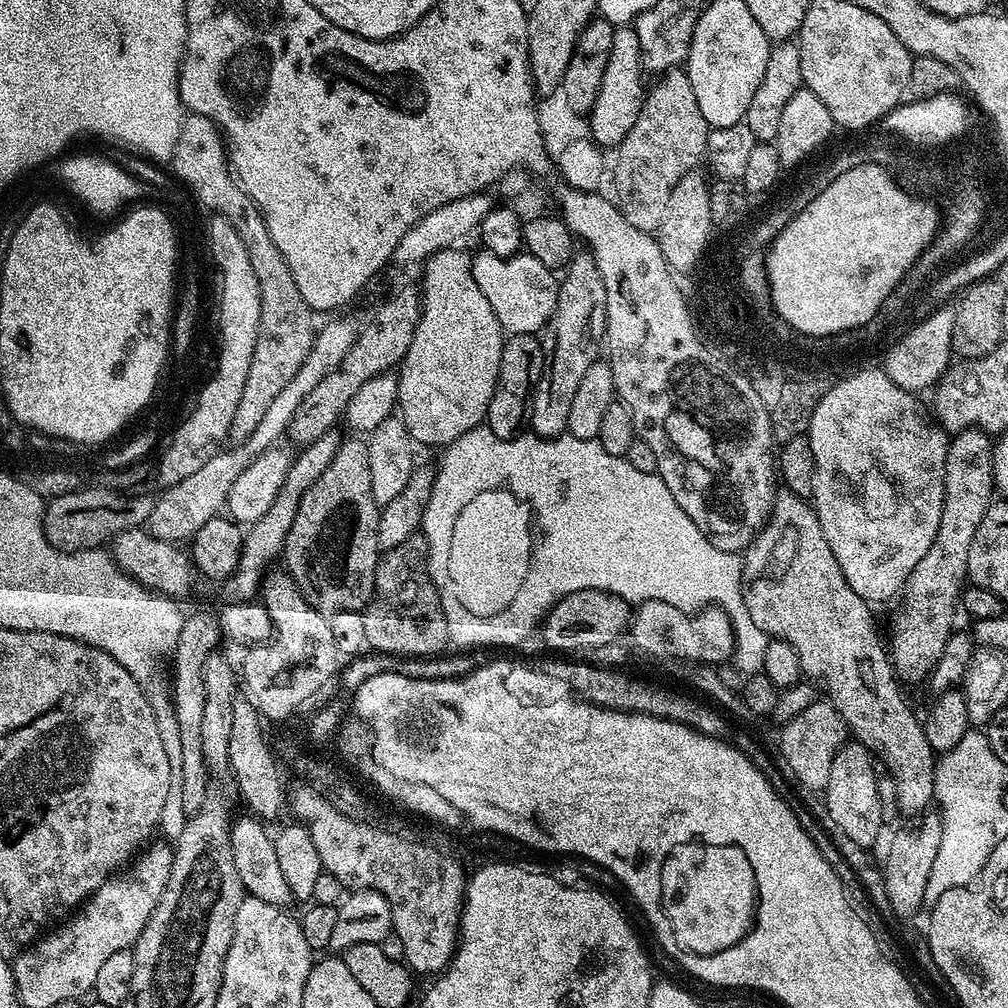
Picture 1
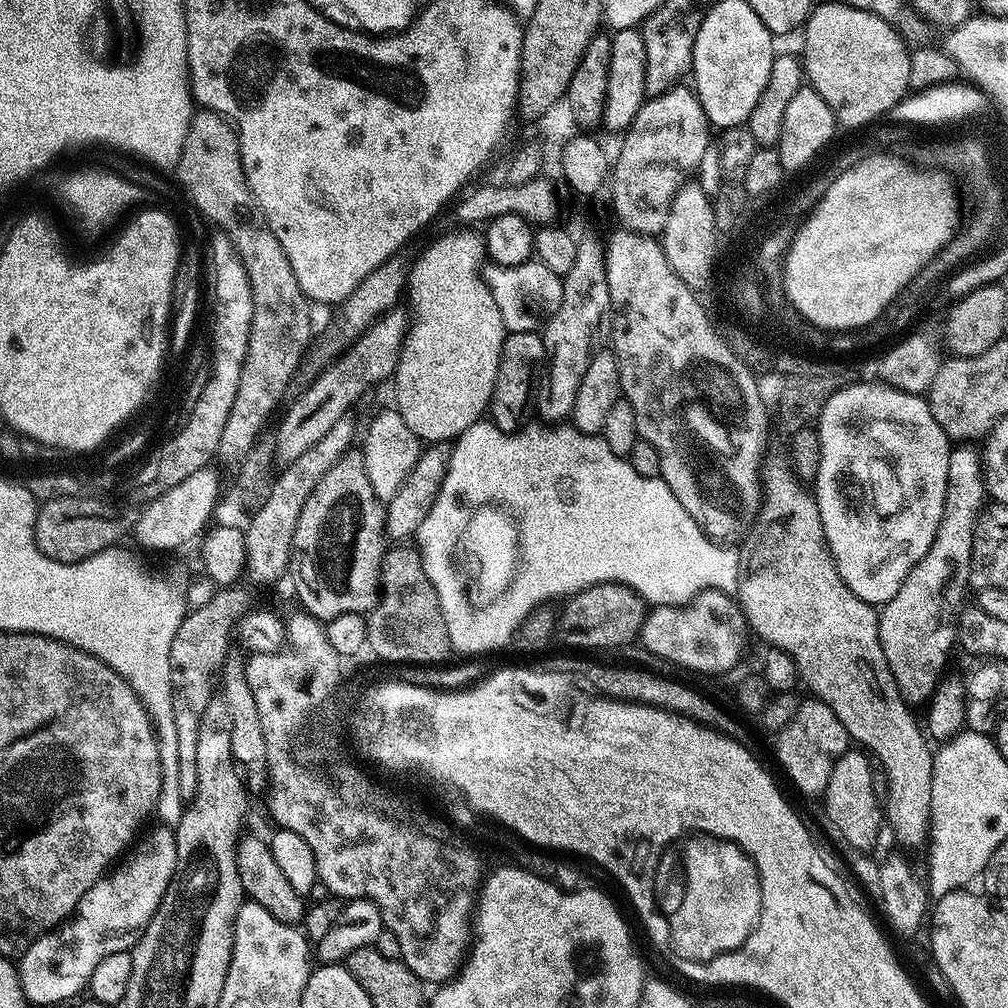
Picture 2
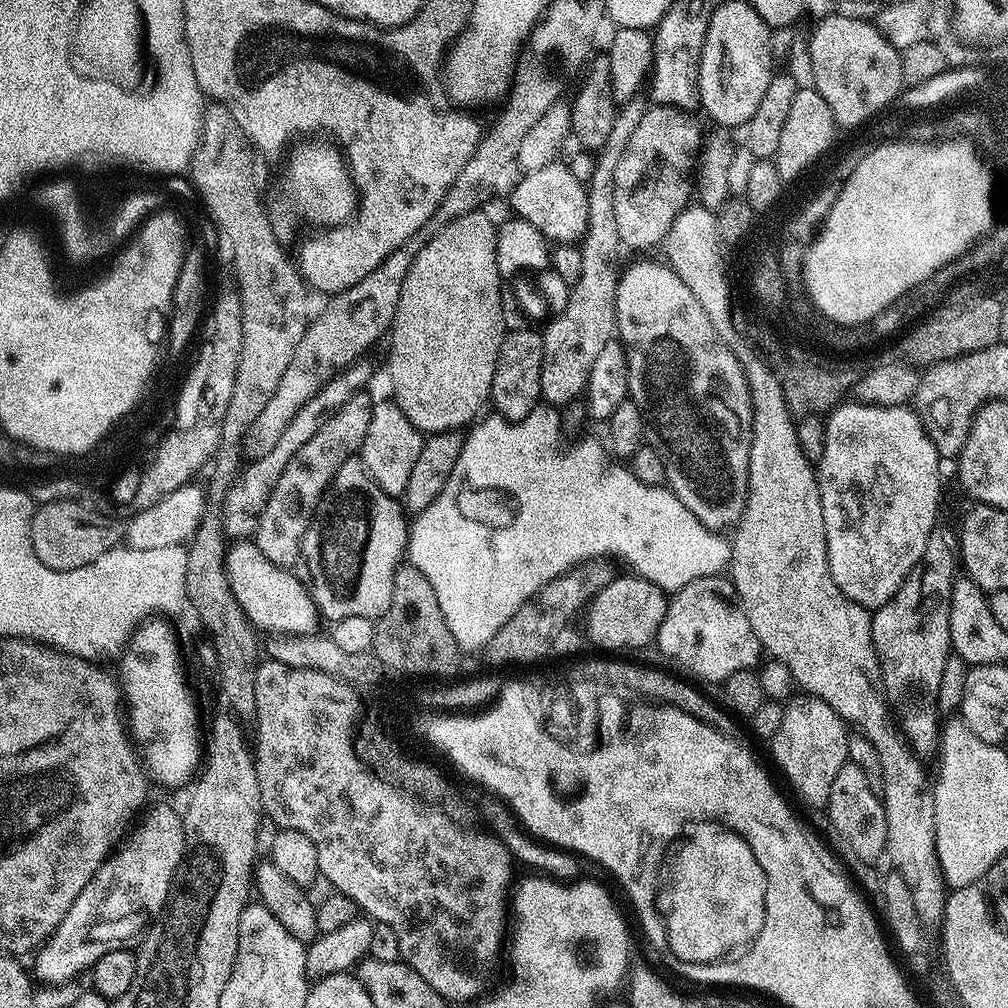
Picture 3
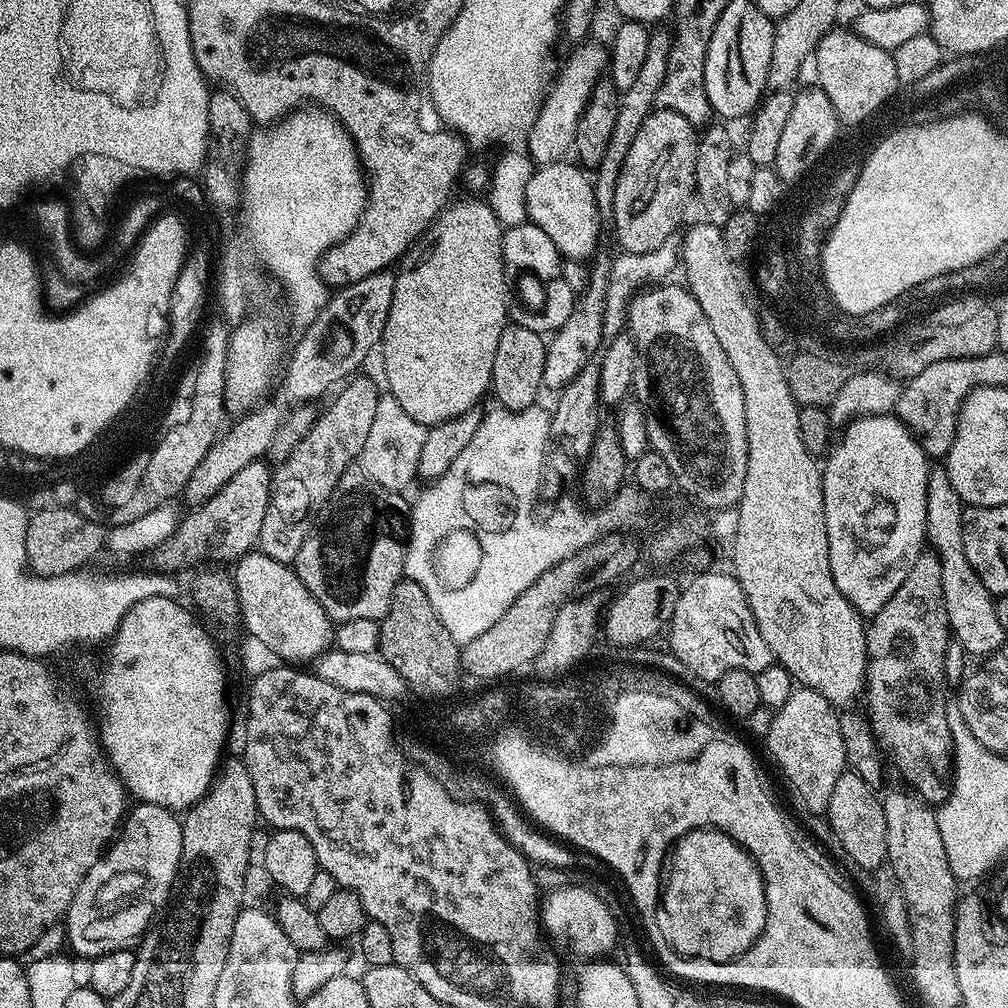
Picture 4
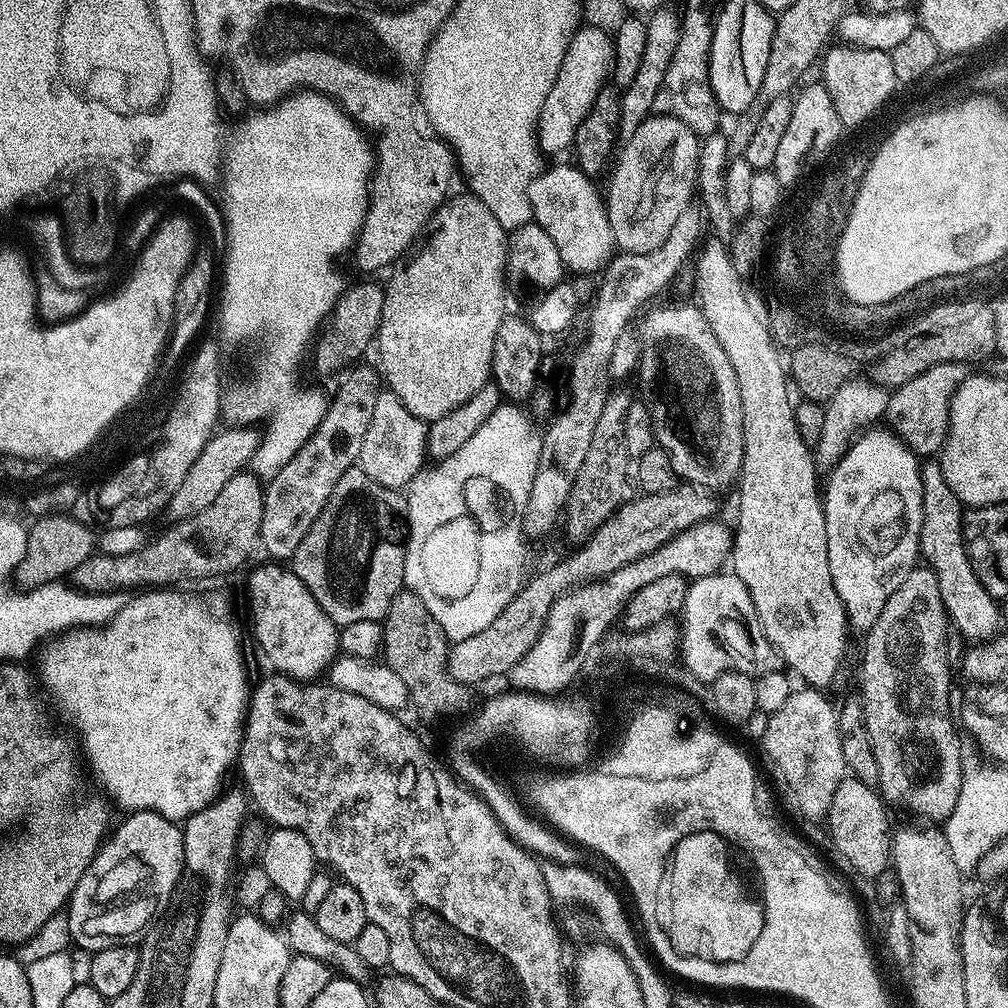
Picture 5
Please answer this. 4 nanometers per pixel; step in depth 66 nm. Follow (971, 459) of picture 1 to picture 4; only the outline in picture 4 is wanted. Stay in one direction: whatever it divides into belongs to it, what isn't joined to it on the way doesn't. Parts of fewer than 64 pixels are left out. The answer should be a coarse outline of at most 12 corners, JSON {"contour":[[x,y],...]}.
{"contour":[[939,555],[871,617],[868,720],[915,795],[948,799]]}

